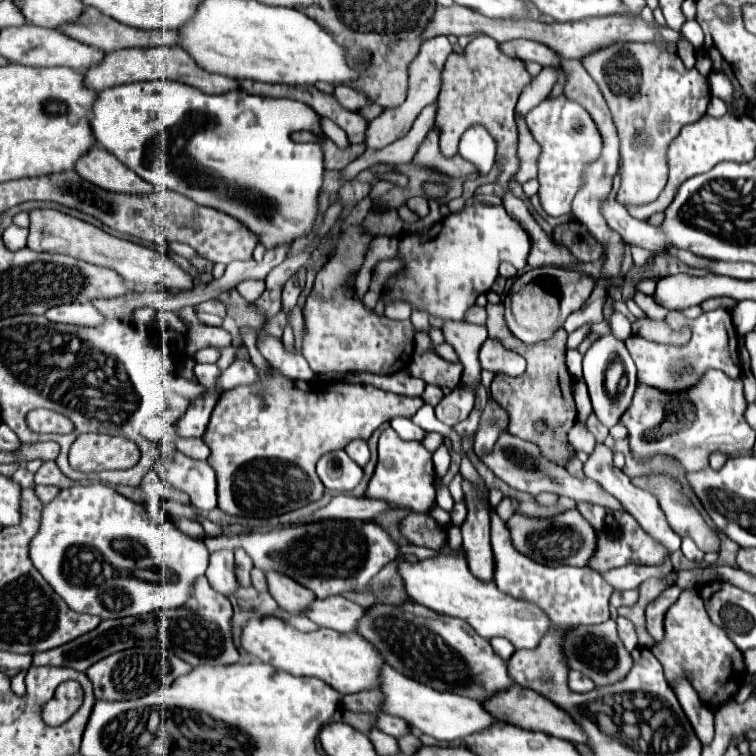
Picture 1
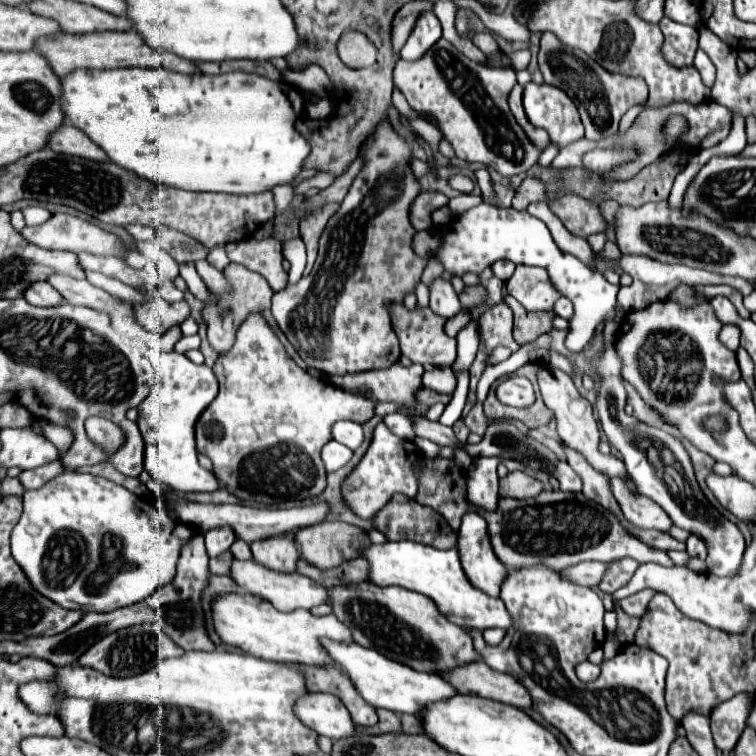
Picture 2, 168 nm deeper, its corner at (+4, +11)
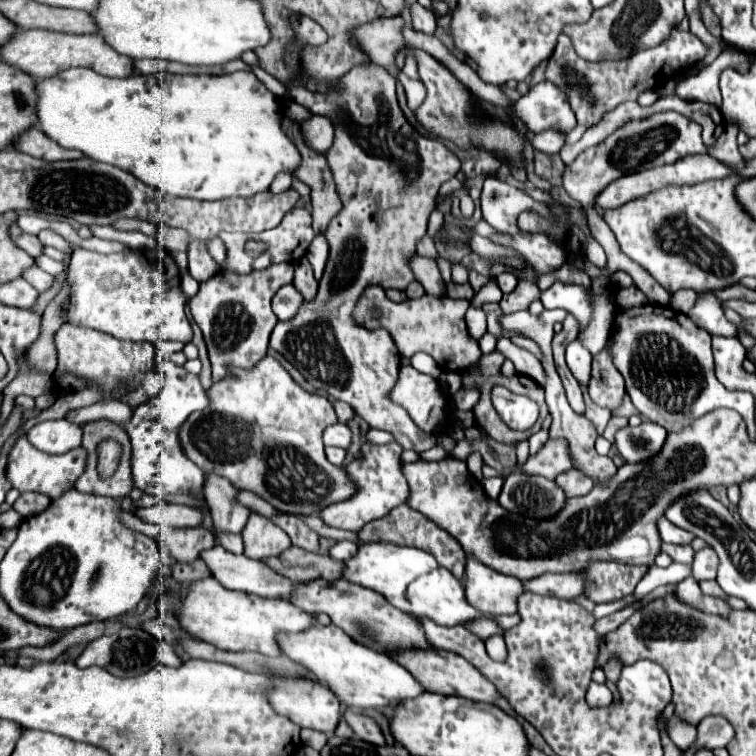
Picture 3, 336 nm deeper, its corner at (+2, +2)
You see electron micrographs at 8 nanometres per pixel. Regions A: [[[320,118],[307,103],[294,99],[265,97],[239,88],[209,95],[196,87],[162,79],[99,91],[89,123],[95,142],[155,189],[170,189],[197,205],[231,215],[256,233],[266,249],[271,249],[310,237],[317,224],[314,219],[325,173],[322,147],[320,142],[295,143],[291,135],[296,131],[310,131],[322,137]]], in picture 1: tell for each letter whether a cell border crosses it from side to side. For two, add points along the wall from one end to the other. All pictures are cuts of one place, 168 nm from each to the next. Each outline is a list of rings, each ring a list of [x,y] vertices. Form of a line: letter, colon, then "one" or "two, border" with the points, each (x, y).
A: one

